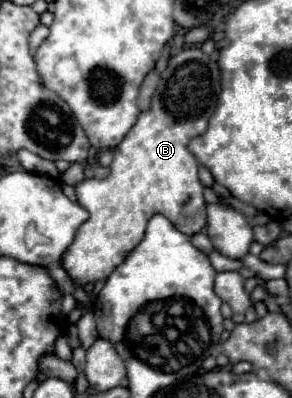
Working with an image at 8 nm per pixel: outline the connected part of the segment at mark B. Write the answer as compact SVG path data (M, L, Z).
M185 48L179 54L171 56L167 68L161 74L161 82L155 94L151 96L149 110L139 114L137 124L113 150L109 176L103 180L85 178L75 186L77 202L89 212L87 222L79 226L73 244L61 256L61 266L75 286L85 288L91 282L107 280L109 272L113 272L113 268L117 268L117 264L121 264L121 260L125 260L125 256L129 256L129 252L141 242L149 216L157 212L165 214L169 220L173 220L173 224L177 224L177 228L181 228L181 232L189 236L205 228L205 198L203 198L203 186L197 176L199 164L195 156L189 152L187 144L189 140L193 140L195 136L207 130L207 122L217 106L219 92L221 92L219 68L199 48Z

